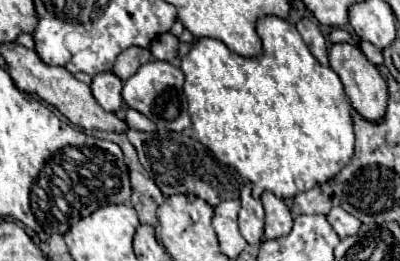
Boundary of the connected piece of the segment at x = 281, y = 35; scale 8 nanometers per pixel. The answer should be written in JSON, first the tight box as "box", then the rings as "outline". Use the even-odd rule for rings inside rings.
{"box":[181,16,353,198],"outline":[[[261,16],[255,24],[255,30],[263,42],[263,52],[259,56],[239,56],[235,52],[231,52],[223,42],[219,40],[211,40],[211,38],[199,38],[197,44],[191,48],[191,52],[187,56],[181,58],[181,70],[185,74],[185,96],[189,100],[189,116],[193,122],[193,138],[197,142],[201,142],[203,146],[207,146],[221,162],[225,162],[227,166],[235,168],[243,178],[251,180],[252,195],[259,198],[266,190],[270,190],[279,196],[279,198],[293,198],[295,194],[303,192],[303,190],[311,190],[315,184],[319,182],[327,182],[329,178],[333,178],[353,156],[353,122],[351,122],[351,108],[347,104],[345,92],[343,92],[343,84],[339,80],[339,76],[331,70],[321,66],[313,54],[309,52],[309,48],[305,46],[303,38],[299,36],[299,32],[295,30],[293,24],[289,24],[287,20],[279,18],[279,16]]]}

